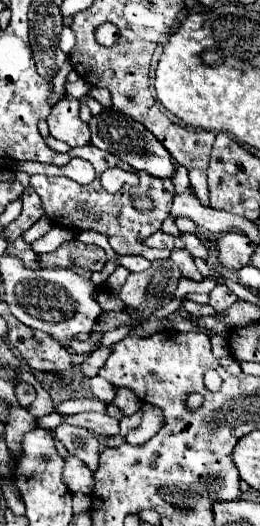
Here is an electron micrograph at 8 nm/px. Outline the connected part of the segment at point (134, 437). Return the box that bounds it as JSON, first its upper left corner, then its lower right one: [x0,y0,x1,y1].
[126,405,164,445]

